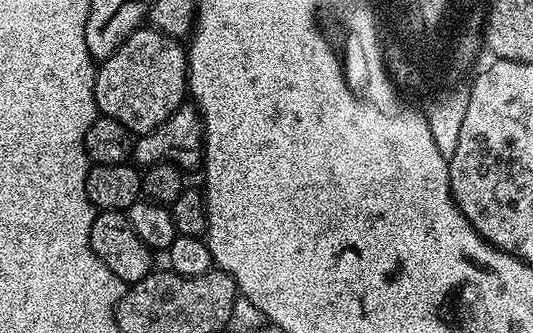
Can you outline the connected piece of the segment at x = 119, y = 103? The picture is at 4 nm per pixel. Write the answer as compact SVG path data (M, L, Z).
M151 27L135 29L126 39L126 43L122 43L122 47L114 51L114 55L99 62L94 83L97 110L105 117L117 120L132 135L149 133L154 131L154 127L166 123L166 119L170 119L170 115L174 115L174 111L185 104L187 76L188 54L177 38L167 37L165 33Z

